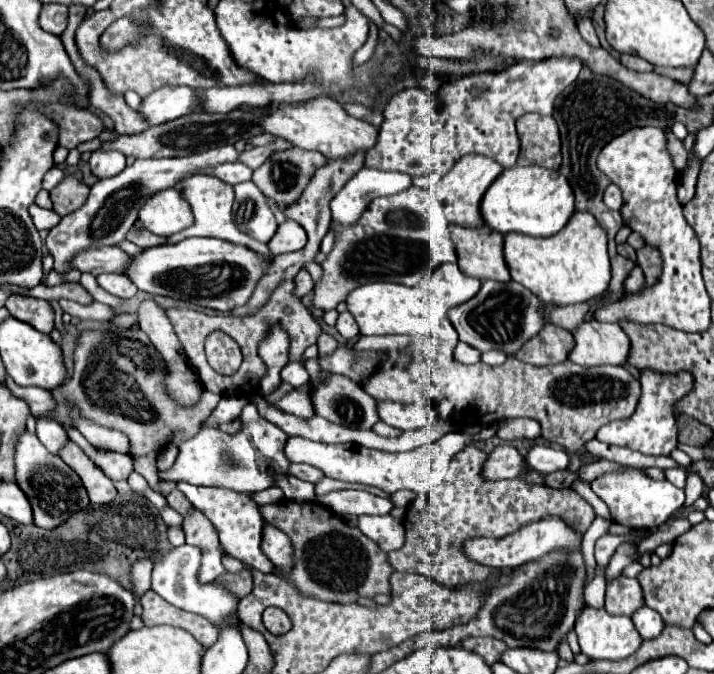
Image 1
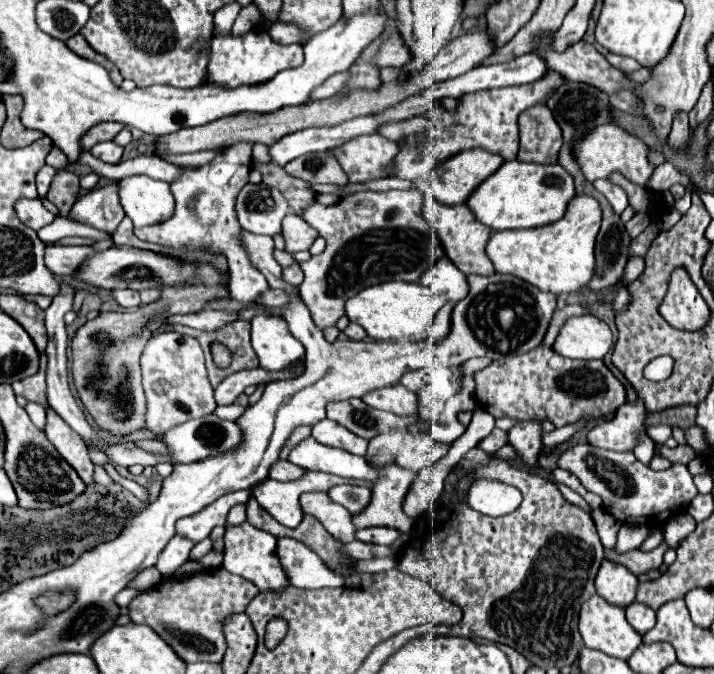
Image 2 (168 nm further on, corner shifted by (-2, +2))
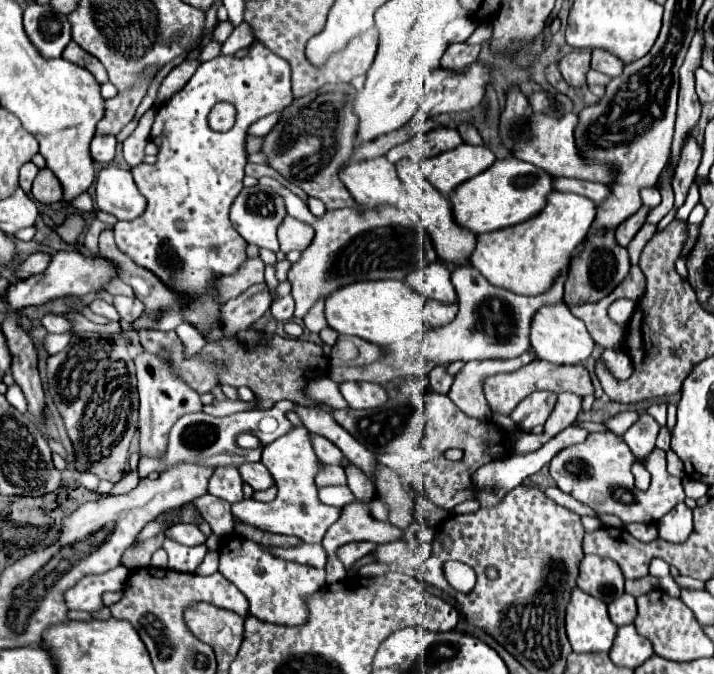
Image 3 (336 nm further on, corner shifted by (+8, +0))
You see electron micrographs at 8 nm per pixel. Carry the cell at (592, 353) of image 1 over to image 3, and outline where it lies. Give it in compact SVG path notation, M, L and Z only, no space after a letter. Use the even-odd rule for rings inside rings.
M550 304L550 306L542 306L532 318L530 348L534 350L536 358L552 364L580 364L592 354L594 342L590 340L590 334L586 332L582 320L572 316L566 304Z

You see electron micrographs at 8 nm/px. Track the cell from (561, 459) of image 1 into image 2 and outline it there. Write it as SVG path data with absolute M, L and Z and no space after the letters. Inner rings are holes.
M574 444L558 456L558 466L576 474L590 492L600 494L606 512L612 514L618 522L658 526L676 512L684 510L698 494L684 464L674 464L670 470L654 472L644 466L632 452L614 452L590 444Z

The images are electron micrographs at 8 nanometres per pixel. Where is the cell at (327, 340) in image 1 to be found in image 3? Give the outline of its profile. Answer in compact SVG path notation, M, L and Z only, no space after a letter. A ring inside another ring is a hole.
M272 178L258 180L264 186L278 188L282 196L286 196L286 210L290 216L300 218L316 230L312 244L302 252L300 260L292 264L288 272L288 280L292 282L292 296L296 300L296 318L304 318L304 314L314 306L314 302L322 294L332 294L336 288L342 288L350 282L358 280L382 280L394 278L404 280L410 272L418 268L426 268L428 264L438 260L438 254L432 246L432 238L428 232L410 220L410 216L396 206L382 208L362 208L360 212L350 212L348 208L338 212L326 212L322 218L310 214L304 202L292 194L288 188L278 184Z

